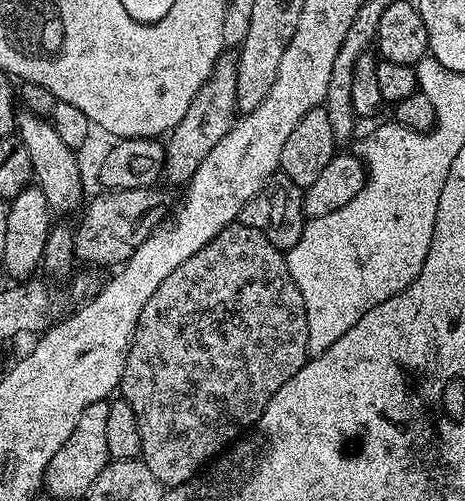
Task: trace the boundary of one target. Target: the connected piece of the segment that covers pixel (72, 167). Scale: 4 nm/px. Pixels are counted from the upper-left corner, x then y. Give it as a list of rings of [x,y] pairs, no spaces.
[[[28,111],[18,117],[17,135],[25,150],[29,150],[34,183],[45,194],[49,207],[56,213],[71,212],[75,207],[78,209],[84,203],[85,195],[83,196],[83,176],[79,173],[79,160],[75,157],[78,156],[76,149],[65,146],[50,119],[35,116]]]

